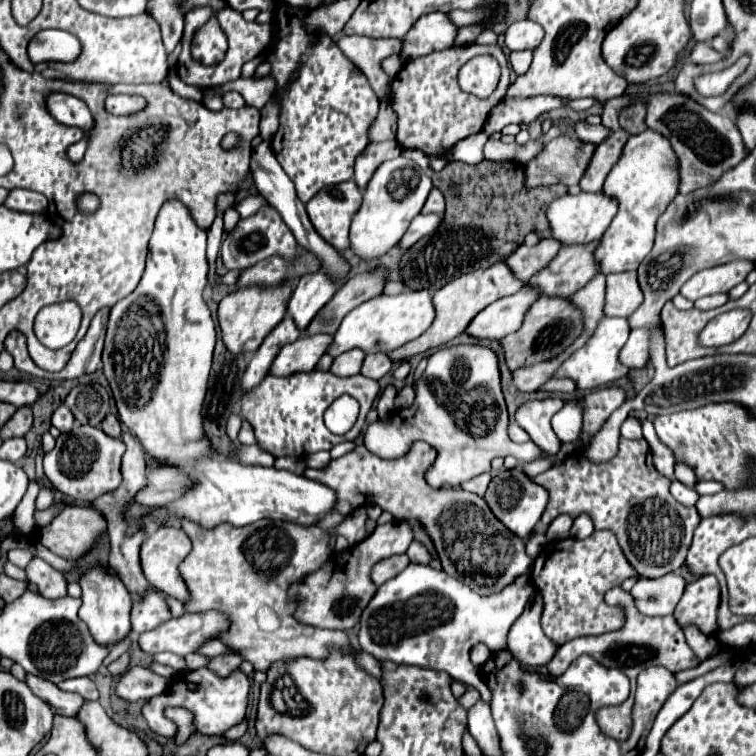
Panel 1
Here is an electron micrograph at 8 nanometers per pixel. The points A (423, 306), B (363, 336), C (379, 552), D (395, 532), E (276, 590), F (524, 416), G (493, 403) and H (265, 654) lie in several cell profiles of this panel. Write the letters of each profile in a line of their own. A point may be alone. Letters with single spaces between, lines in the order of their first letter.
A B
C D
E H
F
G

